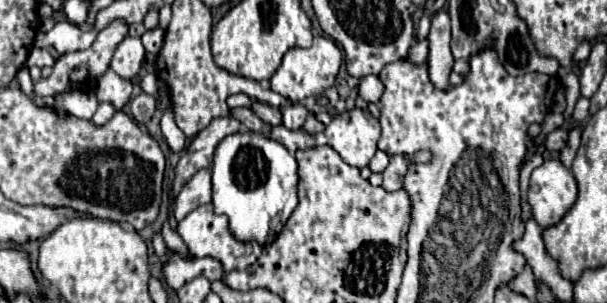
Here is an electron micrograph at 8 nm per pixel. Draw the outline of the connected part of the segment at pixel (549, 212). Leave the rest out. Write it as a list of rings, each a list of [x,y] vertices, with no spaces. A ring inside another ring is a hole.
[[[558,158],[544,160],[542,166],[532,170],[528,202],[542,228],[556,224],[572,208],[576,194],[576,180]]]

